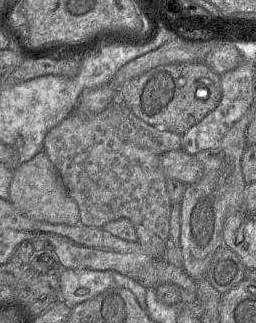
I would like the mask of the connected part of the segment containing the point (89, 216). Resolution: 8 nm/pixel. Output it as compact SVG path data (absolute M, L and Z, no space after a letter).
M120 100L112 102L97 115L70 114L46 134L43 142L43 151L56 167L68 194L78 204L80 223L90 227L103 227L115 219L127 218L136 229L138 242L155 260L165 259L172 205L160 156L178 149L182 149L182 135L148 124Z

